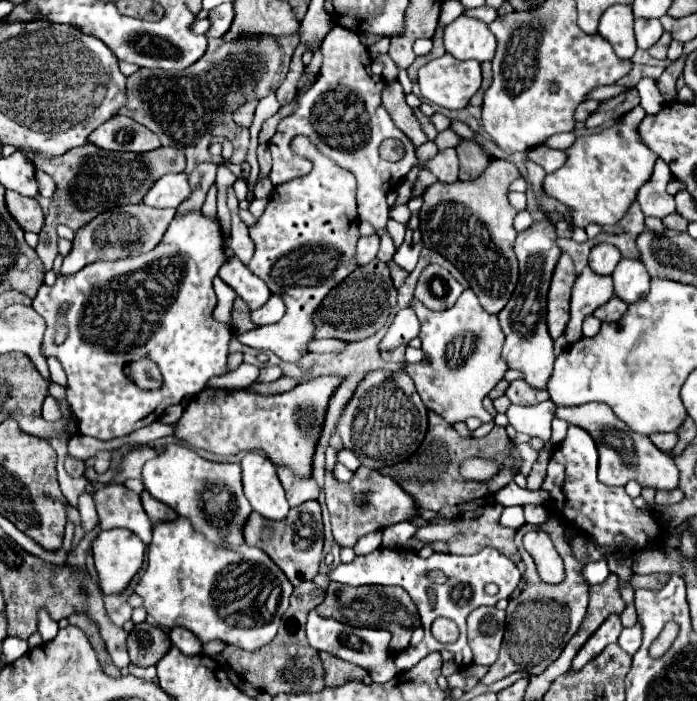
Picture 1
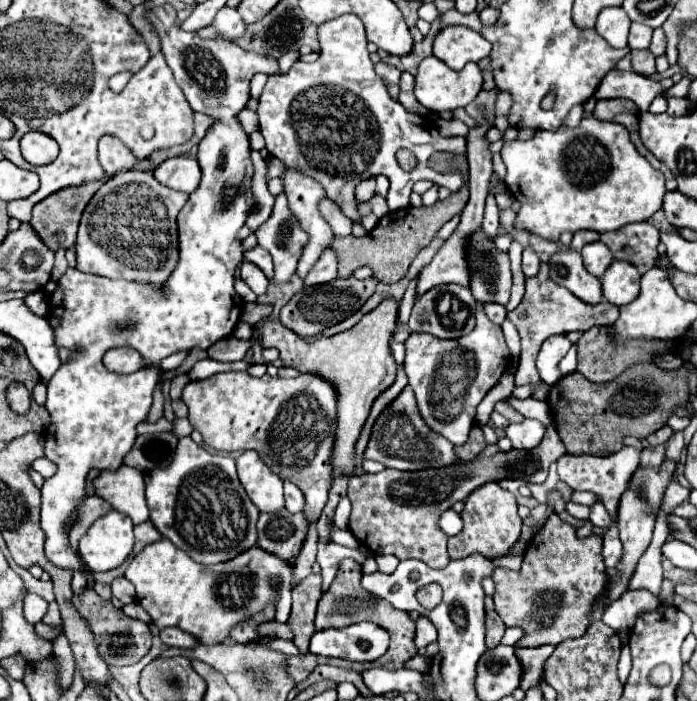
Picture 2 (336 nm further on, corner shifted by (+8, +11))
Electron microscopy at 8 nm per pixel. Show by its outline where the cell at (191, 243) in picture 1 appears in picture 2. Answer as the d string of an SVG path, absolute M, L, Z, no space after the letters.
M170 5L160 9L152 9L146 19L154 25L162 39L162 53L166 55L166 63L174 73L174 79L192 111L210 115L214 123L210 125L206 137L198 145L198 163L202 169L202 181L198 189L190 195L188 203L182 207L178 215L178 231L180 231L180 261L176 271L170 275L166 285L158 291L124 279L106 279L98 275L88 275L78 269L68 269L58 281L60 305L56 303L56 291L52 295L52 315L60 317L60 327L54 329L56 345L72 349L72 357L60 365L54 377L48 381L48 399L44 407L50 413L50 427L44 437L44 457L56 463L58 471L54 477L46 479L42 485L42 529L46 533L46 557L60 569L70 569L78 573L86 573L88 567L82 557L72 549L68 541L68 533L80 519L80 505L86 499L86 477L90 469L100 471L116 471L122 467L122 459L132 449L136 441L136 425L144 421L152 407L152 391L158 383L158 369L144 367L132 375L116 375L102 365L102 357L110 347L130 345L150 363L158 363L172 353L186 349L208 349L220 339L232 335L236 323L240 321L242 297L234 289L234 271L242 261L242 245L236 239L236 233L244 227L252 209L256 209L258 201L252 197L252 173L254 165L250 161L250 139L238 121L238 113L246 107L250 99L250 79L256 73L278 75L280 67L276 59L256 55L252 51L240 49L236 43L228 41L212 41L200 39L196 33L186 33L176 25L176 13Z

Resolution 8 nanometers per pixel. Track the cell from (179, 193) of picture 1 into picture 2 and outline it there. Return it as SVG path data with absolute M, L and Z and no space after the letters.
M174 157L174 159L166 159L156 171L154 177L176 191L184 191L184 193L192 193L198 183L200 183L200 165L196 159L192 157Z

